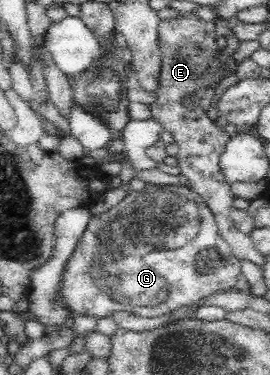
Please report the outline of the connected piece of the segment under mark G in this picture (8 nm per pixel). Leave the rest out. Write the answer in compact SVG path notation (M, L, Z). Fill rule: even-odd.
M146 184L145 189L141 189L139 193L130 191L125 195L122 201L119 201L113 209L107 210L105 213L91 215L89 218L87 229L81 237L77 247L73 251L68 262L63 266L56 287L57 306L69 312L69 318L73 317L93 317L93 319L103 319L113 316L117 311L133 314L141 318L163 317L179 312L180 310L189 310L203 304L205 299L209 299L211 295L217 293L227 293L234 291L237 287L237 281L241 279L240 261L233 256L229 245L219 234L216 219L213 213L209 210L207 203L202 199L199 193L194 193L191 189L183 184L179 185L153 185Z

